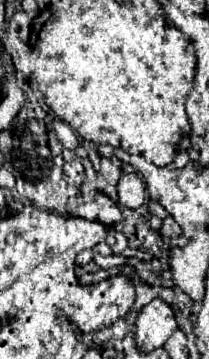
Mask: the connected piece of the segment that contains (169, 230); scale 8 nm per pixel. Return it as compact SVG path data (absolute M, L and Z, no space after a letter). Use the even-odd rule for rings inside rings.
M166 217L162 221L162 227L160 227L160 235L166 237L166 239L176 239L182 235L182 229L176 225L176 221L172 221L170 217Z

